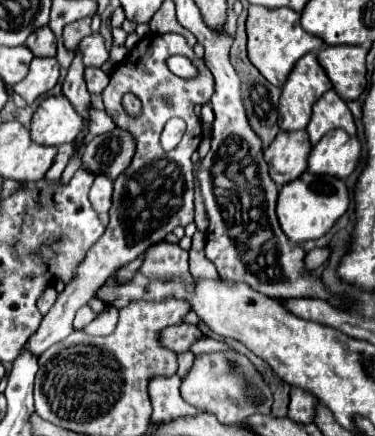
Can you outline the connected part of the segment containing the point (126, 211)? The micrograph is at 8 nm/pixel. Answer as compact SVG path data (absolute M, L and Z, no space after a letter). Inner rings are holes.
M152 33L150 37L146 35L130 53L128 57L116 65L116 69L110 73L110 83L108 87L102 91L102 97L104 97L104 105L106 105L106 113L114 119L114 123L122 129L128 129L132 133L132 137L136 139L136 155L130 163L130 167L114 181L114 201L112 201L112 209L110 209L110 223L106 227L106 233L104 237L100 237L100 241L94 245L92 253L88 253L86 261L82 261L80 269L76 269L76 277L66 285L66 289L58 295L58 301L56 305L50 309L48 315L44 315L38 331L26 341L24 345L24 351L32 353L34 357L40 357L48 347L52 347L54 343L62 341L64 337L68 337L74 327L72 327L72 321L74 321L74 315L76 311L86 305L96 289L120 267L124 267L126 263L134 261L140 253L144 253L150 245L154 243L160 243L164 241L164 237L178 225L188 225L194 221L194 179L192 179L192 163L190 163L190 155L198 149L200 141L202 141L202 127L194 115L194 107L196 105L208 105L210 103L210 97L214 93L214 77L210 73L210 69L206 67L206 63L202 59L198 59L192 51L192 47L186 43L186 39L182 35L176 35L176 33L166 33L166 35L156 35ZM172 55L186 55L188 59L194 61L194 65L198 67L200 75L194 77L194 79L180 79L176 77L168 67L166 67L166 59L172 57ZM126 93L132 93L136 95L140 101L142 101L142 117L140 119L134 119L126 113L126 109L122 107L122 97ZM170 117L182 117L186 121L186 133L182 137L182 141L178 143L176 149L172 151L162 151L160 147L160 133L166 125L166 121Z

